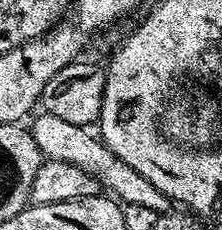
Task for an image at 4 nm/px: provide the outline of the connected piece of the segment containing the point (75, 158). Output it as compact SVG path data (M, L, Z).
M41 112L30 124L30 132L37 143L37 147L45 158L68 161L92 176L96 183L107 192L110 192L119 202L123 204L134 203L145 205L148 209L154 209L159 214L166 214L173 210L174 202L166 194L160 193L158 189L147 178L130 165L116 157L114 153L95 134L90 135L87 128L71 125L60 117Z

